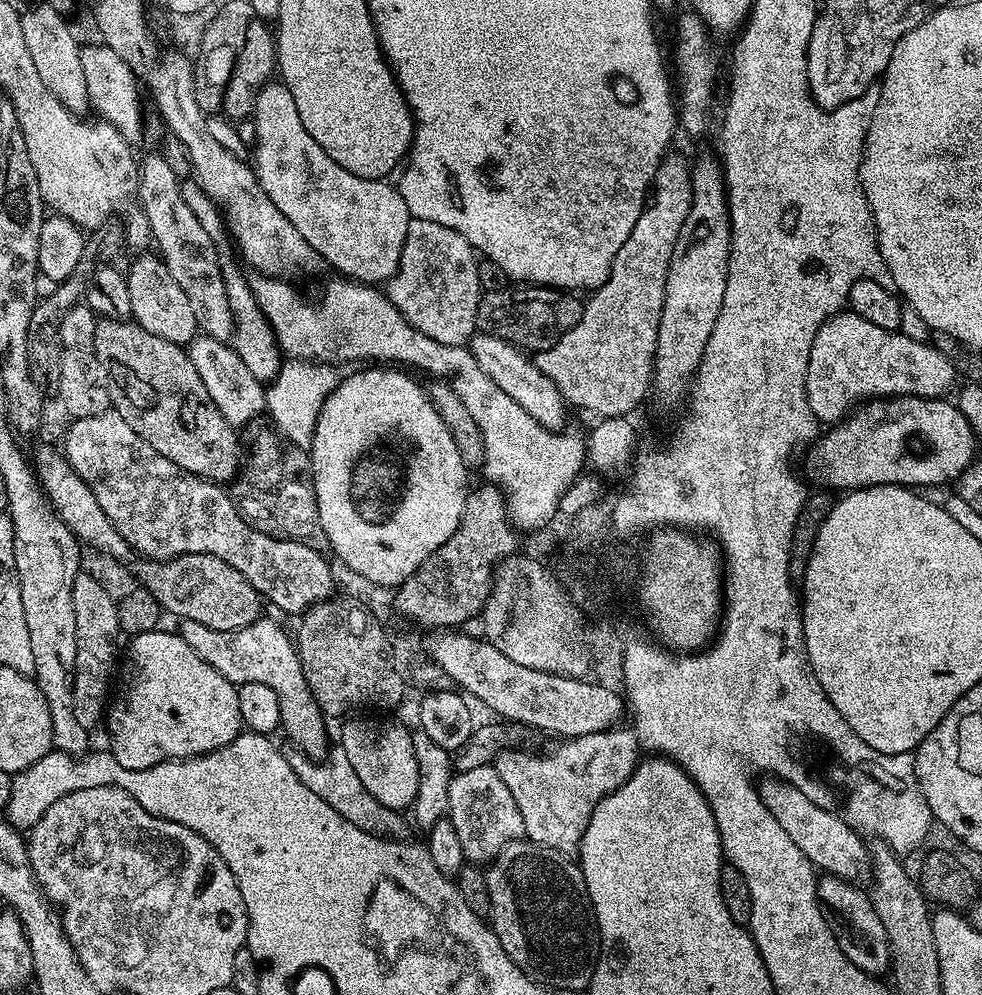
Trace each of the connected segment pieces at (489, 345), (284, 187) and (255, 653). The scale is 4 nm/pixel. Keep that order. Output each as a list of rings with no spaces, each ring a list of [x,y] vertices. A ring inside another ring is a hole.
[[[483,334],[473,336],[470,347],[478,366],[482,366],[484,373],[499,388],[506,390],[506,394],[510,394],[510,398],[514,398],[539,424],[553,430],[563,425],[560,423],[564,420],[564,408],[566,409],[564,397],[554,386],[554,382],[550,382],[550,378],[546,378],[546,374],[542,374],[536,363],[529,359],[521,349],[515,348],[513,344],[507,344],[505,340],[497,336]]]
[[[265,83],[255,95],[254,171],[260,189],[294,222],[294,230],[310,242],[323,263],[333,264],[341,277],[369,286],[383,285],[398,270],[410,219],[399,187],[391,188],[387,179],[358,178],[338,166],[302,126],[288,87],[275,83]]]
[[[261,618],[237,632],[215,632],[210,630],[210,626],[202,626],[200,622],[189,620],[180,620],[178,626],[178,635],[187,642],[190,650],[194,650],[198,658],[210,662],[210,666],[214,666],[214,670],[218,670],[222,678],[237,686],[262,682],[270,686],[274,694],[278,694],[282,732],[296,743],[293,744],[295,751],[305,752],[311,760],[317,762],[327,757],[330,743],[328,744],[328,728],[324,725],[326,717],[316,704],[310,686],[303,677],[297,645],[291,635],[288,637],[283,632],[281,625],[269,618]]]

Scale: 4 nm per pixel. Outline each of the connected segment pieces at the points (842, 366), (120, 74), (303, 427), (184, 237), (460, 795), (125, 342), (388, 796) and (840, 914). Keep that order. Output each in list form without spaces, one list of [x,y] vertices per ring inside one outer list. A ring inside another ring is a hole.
[[[845,310],[830,317],[818,334],[814,334],[814,346],[810,346],[810,362],[806,366],[806,398],[817,421],[831,426],[840,423],[853,409],[873,398],[925,396],[934,400],[948,394],[952,383],[957,383],[957,380],[952,364],[931,343],[914,342],[914,338],[906,338],[898,330],[882,330],[882,326],[866,322],[866,318],[858,313]]]
[[[103,42],[92,44],[89,48],[88,45],[81,47],[80,57],[82,58],[82,71],[86,74],[86,90],[91,111],[93,113],[96,111],[95,115],[99,119],[107,120],[109,124],[113,124],[124,135],[125,140],[136,142],[136,139],[144,132],[144,112],[140,109],[142,88],[136,75],[132,73],[130,66],[126,62],[122,62],[122,58],[118,58],[118,54],[114,54],[114,50],[110,50],[108,45]]]
[[[292,360],[281,367],[275,381],[267,385],[264,394],[267,415],[272,415],[275,431],[294,446],[308,450],[312,447],[318,414],[326,398],[340,383],[341,373],[336,373],[331,363],[311,360]]]
[[[163,154],[139,161],[138,208],[140,204],[143,219],[148,221],[151,243],[156,243],[155,251],[164,261],[166,270],[170,270],[170,278],[174,278],[186,293],[190,310],[194,310],[197,329],[210,338],[228,342],[232,339],[233,323],[223,273],[216,262],[216,246],[206,230],[202,230],[202,222],[198,222],[190,206],[186,206],[181,187],[181,177]]]
[[[492,764],[453,775],[446,816],[454,826],[454,834],[458,834],[458,842],[462,842],[465,857],[472,862],[490,862],[511,840],[524,836],[522,814],[518,814],[518,806],[514,806],[514,794],[510,794],[506,782],[498,778],[498,770]]]
[[[101,319],[94,330],[90,348],[95,352],[98,362],[102,362],[102,370],[108,375],[108,399],[111,407],[123,418],[126,426],[130,426],[130,430],[134,430],[134,434],[138,434],[138,438],[142,438],[142,442],[154,446],[154,450],[158,450],[158,454],[162,454],[162,458],[170,458],[170,462],[174,462],[174,466],[203,480],[210,480],[213,484],[224,486],[236,479],[236,474],[242,467],[242,444],[240,448],[240,440],[236,437],[239,436],[237,429],[233,428],[230,422],[226,422],[226,418],[222,418],[222,410],[218,410],[218,406],[214,406],[214,398],[210,398],[210,393],[206,391],[206,385],[202,383],[202,378],[198,378],[198,370],[194,370],[194,362],[190,362],[187,351],[181,345],[166,342],[164,338],[150,334],[150,330],[142,330],[142,326],[131,319]]]
[[[360,716],[358,720],[346,723],[338,740],[354,774],[361,779],[371,795],[382,806],[396,811],[409,809],[418,792],[418,764],[413,748],[413,738],[410,728],[394,720],[366,720]]]
[[[824,874],[817,879],[816,901],[848,963],[858,966],[868,975],[880,976],[891,965],[888,935],[877,911],[874,910],[871,897],[858,888],[861,887],[851,881]]]

